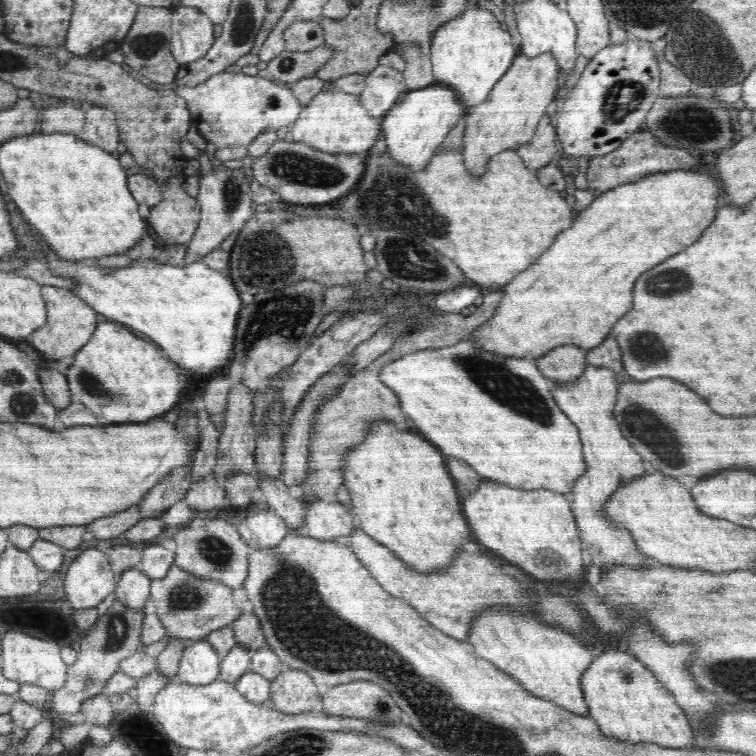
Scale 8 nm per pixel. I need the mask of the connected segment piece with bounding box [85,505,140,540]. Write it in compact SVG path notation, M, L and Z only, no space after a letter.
M132 505L126 510L121 510L116 514L97 518L85 524L85 532L88 537L100 540L114 539L121 535L125 530L134 526L140 519L140 507Z

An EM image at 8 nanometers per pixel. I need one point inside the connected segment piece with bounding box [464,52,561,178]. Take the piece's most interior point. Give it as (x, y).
(509, 117)

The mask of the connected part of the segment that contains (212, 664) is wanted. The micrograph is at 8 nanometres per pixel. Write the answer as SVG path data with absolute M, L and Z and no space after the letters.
M206 641L188 643L178 669L179 682L202 686L216 680L219 674L221 657Z

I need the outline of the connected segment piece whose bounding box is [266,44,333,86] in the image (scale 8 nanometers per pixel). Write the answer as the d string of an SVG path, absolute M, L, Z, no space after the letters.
M325 44L308 52L296 52L287 48L267 64L266 70L274 80L289 86L297 80L315 76L332 55L331 46Z

